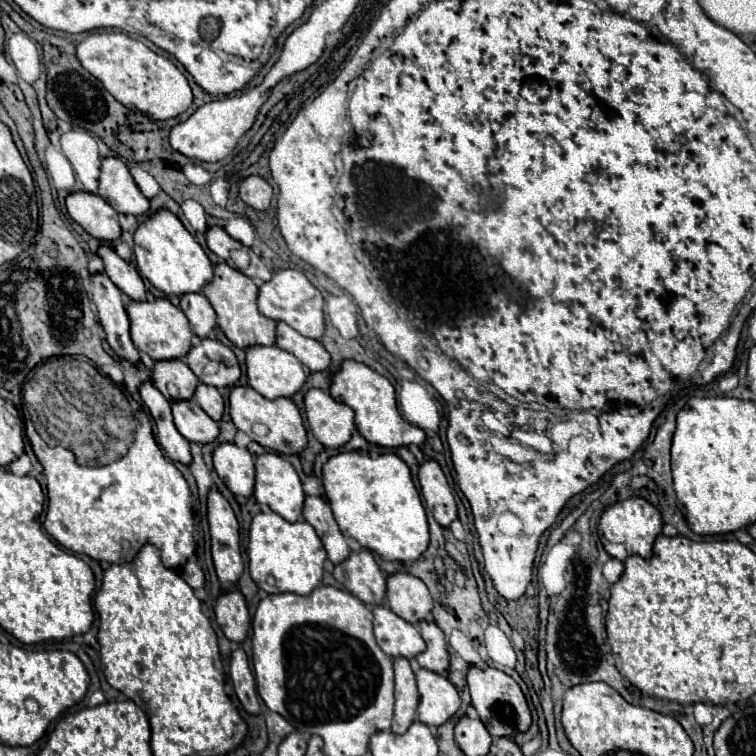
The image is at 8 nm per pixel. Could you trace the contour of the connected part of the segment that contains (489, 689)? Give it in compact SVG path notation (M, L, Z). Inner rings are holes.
M470 666L466 678L468 678L470 694L472 694L472 704L492 736L514 736L518 732L528 730L530 720L532 720L530 710L528 710L522 690L514 678L510 678L508 674L492 668L492 666L488 666L484 670L478 666Z

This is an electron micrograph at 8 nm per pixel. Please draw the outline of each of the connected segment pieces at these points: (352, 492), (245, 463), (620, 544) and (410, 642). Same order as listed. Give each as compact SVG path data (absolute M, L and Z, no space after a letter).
M340 452L322 468L326 500L344 536L356 538L364 548L384 560L414 562L428 548L428 522L410 468L392 452L376 458L364 452Z
M222 442L214 450L214 468L222 482L240 496L250 496L254 490L254 458L248 448L238 448L232 442Z
M630 496L622 502L612 504L600 518L598 524L598 536L606 552L616 558L616 560L626 560L632 554L638 554L642 558L652 556L652 546L658 534L662 534L662 514L658 512L656 506L652 506L648 500L640 496Z
M374 606L374 636L378 640L378 646L392 658L404 656L412 660L416 654L424 650L424 638L420 636L420 630L404 622L398 614L394 614L388 606Z

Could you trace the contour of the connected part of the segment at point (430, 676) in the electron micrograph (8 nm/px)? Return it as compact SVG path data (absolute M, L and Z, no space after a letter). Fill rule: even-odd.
M418 668L418 672L414 674L420 694L420 704L418 704L420 722L432 726L444 724L460 708L460 696L456 686L444 674L426 668Z

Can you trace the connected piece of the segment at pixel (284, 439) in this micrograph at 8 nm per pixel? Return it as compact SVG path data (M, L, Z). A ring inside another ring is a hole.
M232 386L230 388L230 398L228 398L228 408L230 408L230 418L234 426L242 432L246 432L252 440L262 444L268 450L274 450L278 454L300 454L306 446L306 428L302 422L302 414L296 408L296 404L290 398L274 398L268 400L262 394L258 394L250 386ZM254 424L264 424L268 428L266 436L256 436L252 432Z

